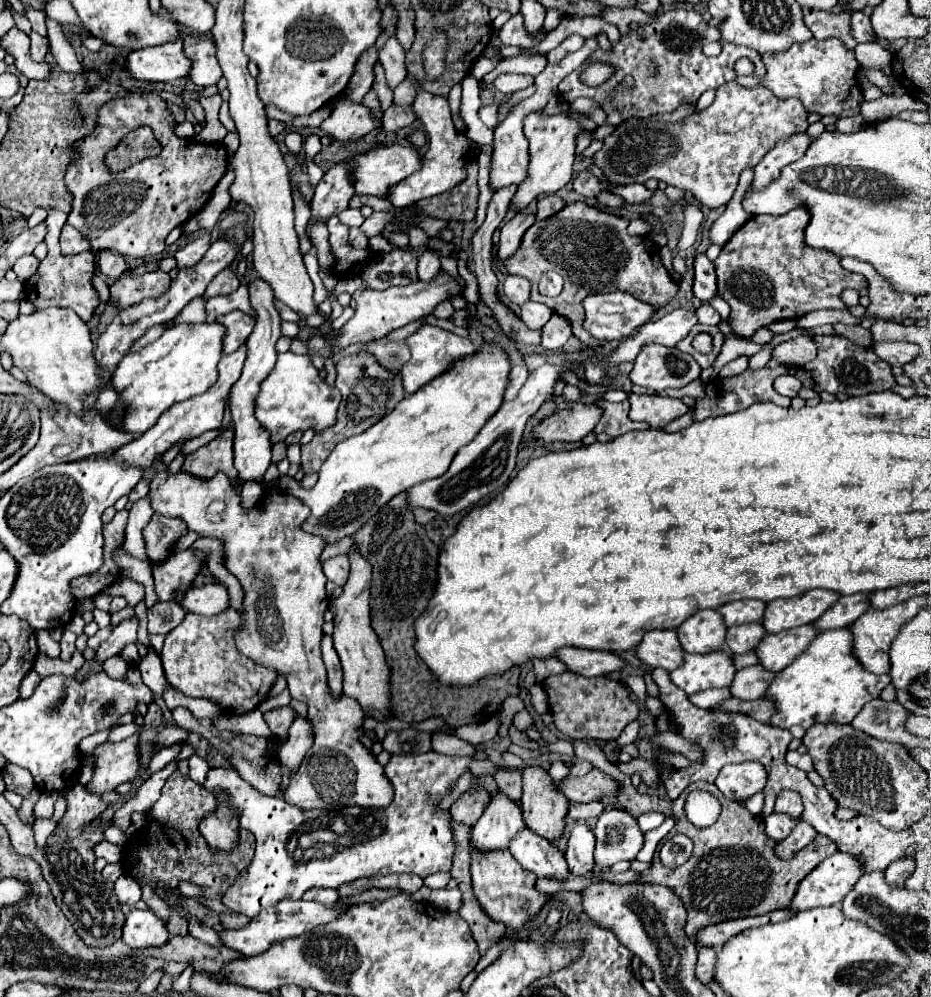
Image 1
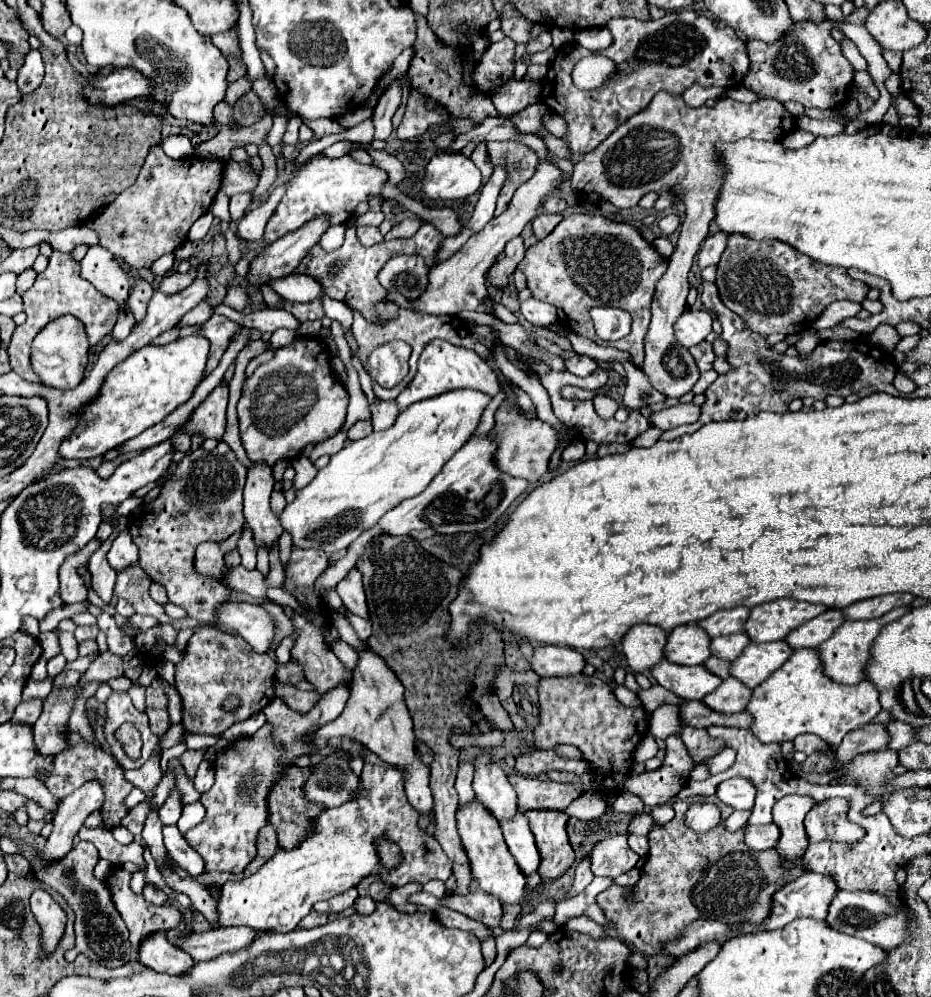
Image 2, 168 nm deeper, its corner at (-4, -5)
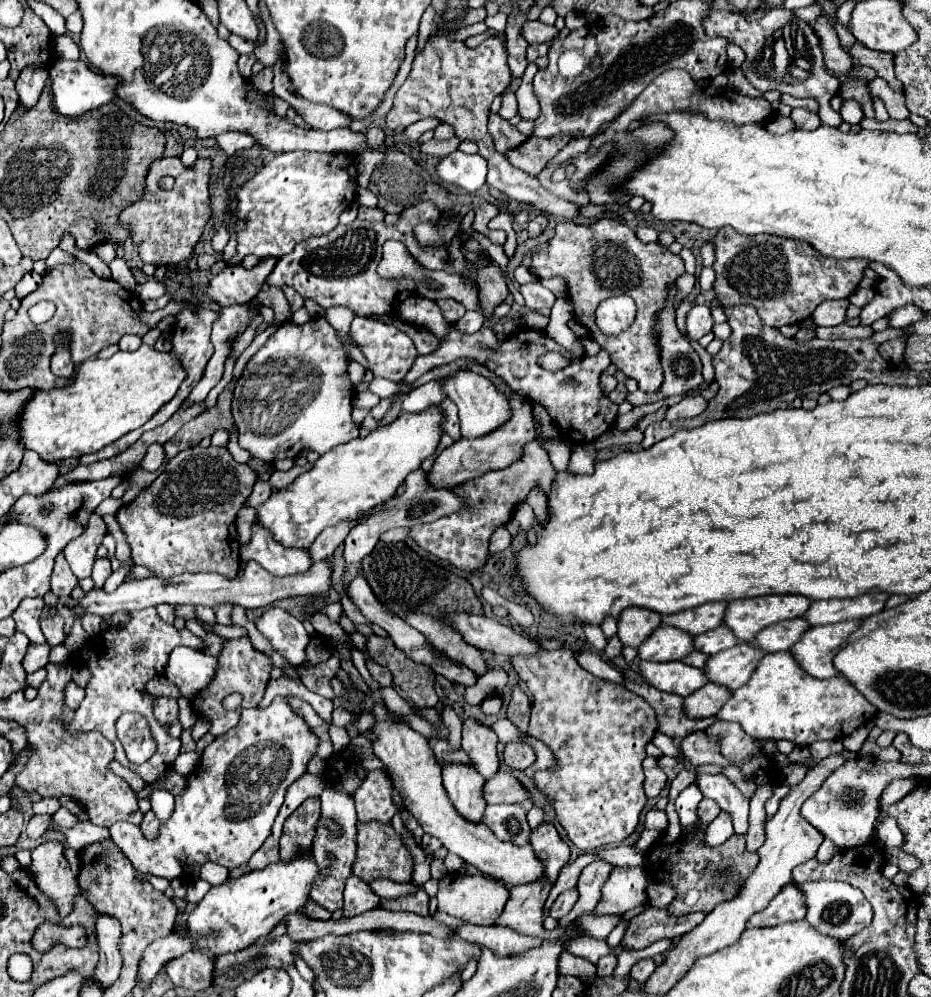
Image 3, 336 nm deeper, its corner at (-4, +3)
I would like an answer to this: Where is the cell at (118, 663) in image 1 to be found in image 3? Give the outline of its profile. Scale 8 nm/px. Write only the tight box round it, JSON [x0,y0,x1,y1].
[154,696,178,728]

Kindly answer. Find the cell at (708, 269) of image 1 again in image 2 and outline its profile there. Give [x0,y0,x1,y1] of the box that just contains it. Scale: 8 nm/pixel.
[660,284,900,440]

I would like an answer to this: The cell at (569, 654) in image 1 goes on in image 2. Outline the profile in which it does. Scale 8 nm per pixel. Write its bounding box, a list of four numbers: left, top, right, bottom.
[528,646,586,676]

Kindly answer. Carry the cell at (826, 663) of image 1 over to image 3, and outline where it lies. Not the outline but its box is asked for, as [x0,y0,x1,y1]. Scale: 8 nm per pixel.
[716,652,878,746]

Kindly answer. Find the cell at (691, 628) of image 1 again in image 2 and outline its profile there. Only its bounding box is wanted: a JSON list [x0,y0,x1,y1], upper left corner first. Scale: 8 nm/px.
[664,624,710,666]

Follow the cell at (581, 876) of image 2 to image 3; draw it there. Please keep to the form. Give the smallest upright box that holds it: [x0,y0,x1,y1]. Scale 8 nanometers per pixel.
[550,886,578,920]

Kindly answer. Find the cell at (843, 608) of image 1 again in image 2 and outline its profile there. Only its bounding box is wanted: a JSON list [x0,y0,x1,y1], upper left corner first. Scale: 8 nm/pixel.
[784,610,844,650]

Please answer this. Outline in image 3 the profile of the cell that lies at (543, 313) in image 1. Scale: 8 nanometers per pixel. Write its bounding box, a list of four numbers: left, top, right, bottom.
[520,284,556,310]

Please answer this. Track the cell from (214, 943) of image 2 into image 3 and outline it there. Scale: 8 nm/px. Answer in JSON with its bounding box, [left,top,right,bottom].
[138,932,196,980]

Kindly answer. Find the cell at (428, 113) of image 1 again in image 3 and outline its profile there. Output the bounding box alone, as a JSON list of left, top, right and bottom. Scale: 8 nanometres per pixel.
[436,150,486,192]

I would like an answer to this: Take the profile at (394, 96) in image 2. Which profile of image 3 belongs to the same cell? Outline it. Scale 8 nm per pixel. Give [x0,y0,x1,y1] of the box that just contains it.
[366,126,386,148]

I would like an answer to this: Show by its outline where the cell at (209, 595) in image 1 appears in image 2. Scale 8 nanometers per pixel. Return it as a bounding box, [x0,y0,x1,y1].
[218,602,276,654]

